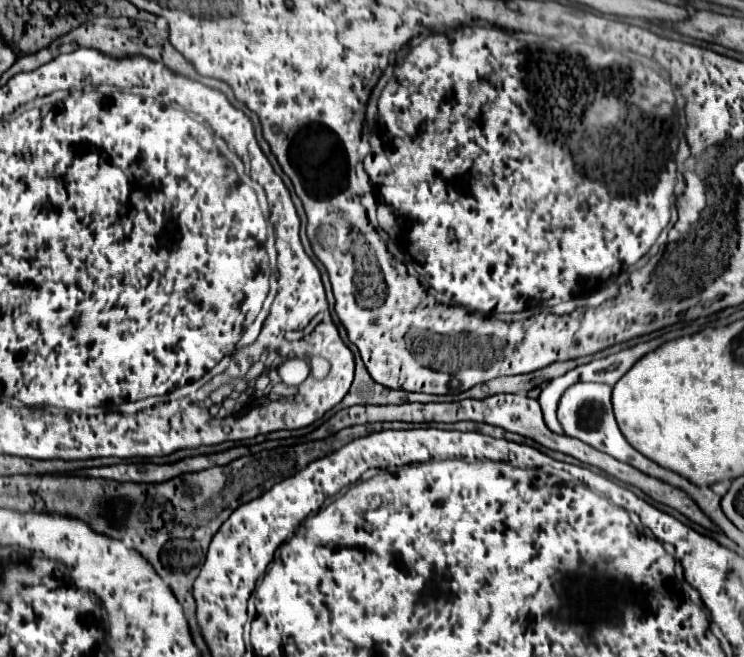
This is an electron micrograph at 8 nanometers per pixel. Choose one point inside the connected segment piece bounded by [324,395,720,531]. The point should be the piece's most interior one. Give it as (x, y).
(517, 413)

